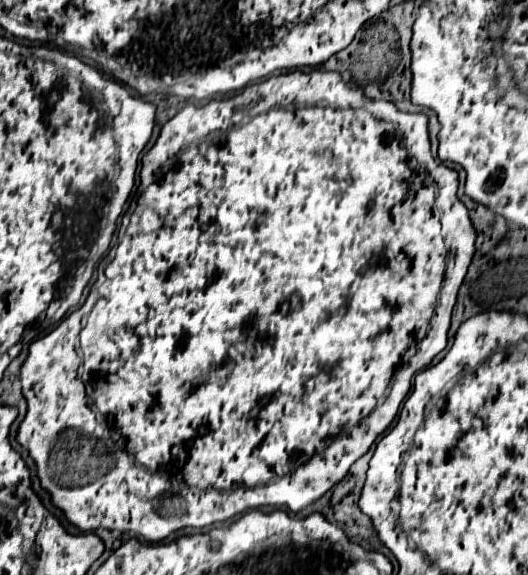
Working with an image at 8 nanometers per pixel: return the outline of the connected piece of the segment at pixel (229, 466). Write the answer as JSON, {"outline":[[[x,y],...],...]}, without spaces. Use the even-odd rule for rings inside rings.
{"outline":[[[314,69],[310,73],[302,73],[302,71],[292,71],[292,73],[284,73],[284,75],[276,75],[270,77],[262,83],[254,83],[252,87],[246,87],[242,93],[238,93],[232,99],[222,99],[222,101],[210,101],[202,107],[196,105],[186,105],[178,115],[174,115],[160,131],[158,141],[154,143],[154,147],[148,151],[148,155],[144,157],[144,167],[154,167],[154,183],[150,183],[138,197],[136,201],[136,209],[132,213],[128,231],[124,235],[124,239],[120,241],[120,245],[116,247],[116,257],[112,259],[112,263],[106,267],[106,281],[104,285],[98,288],[100,300],[94,300],[94,291],[92,288],[85,303],[74,311],[72,315],[68,315],[52,333],[36,339],[30,345],[30,355],[26,359],[26,363],[22,365],[22,393],[28,401],[28,413],[18,429],[18,443],[22,447],[26,447],[30,451],[30,457],[36,461],[38,465],[38,477],[44,489],[48,489],[48,493],[52,495],[52,503],[64,511],[64,515],[68,517],[68,521],[72,525],[76,525],[82,531],[94,531],[94,529],[112,529],[112,531],[130,531],[138,537],[142,537],[144,541],[162,541],[166,539],[170,533],[182,529],[182,527],[208,527],[212,523],[222,523],[242,511],[254,509],[254,507],[264,507],[264,505],[276,505],[282,507],[286,505],[290,511],[300,511],[304,507],[308,507],[310,503],[314,503],[316,499],[320,499],[328,489],[332,489],[350,469],[350,465],[360,459],[370,445],[376,441],[376,437],[380,433],[386,431],[386,427],[394,421],[398,407],[406,395],[406,391],[402,391],[400,395],[390,395],[390,387],[392,381],[398,373],[406,373],[406,369],[410,369],[410,377],[414,373],[418,373],[420,369],[428,367],[430,361],[446,347],[446,337],[448,337],[448,327],[450,327],[450,315],[452,315],[452,307],[456,303],[456,295],[458,289],[464,281],[464,275],[468,271],[470,259],[474,255],[474,241],[476,241],[476,231],[470,223],[468,217],[468,209],[464,207],[464,203],[456,197],[456,189],[458,189],[458,173],[454,169],[448,169],[446,165],[438,163],[432,153],[430,153],[430,139],[428,139],[428,117],[425,114],[404,113],[392,105],[390,101],[374,101],[368,99],[360,88],[351,88],[342,81],[338,71],[322,71],[322,69]],[[442,217],[446,217],[446,235],[442,231]],[[108,337],[114,337],[114,341],[118,339],[118,343],[108,343]],[[82,371],[86,371],[86,375],[90,375],[90,379],[86,381],[82,377]],[[66,431],[76,431],[82,437],[80,439],[88,439],[94,437],[98,439],[98,443],[90,443],[90,449],[86,445],[68,445],[68,441],[62,437],[62,433]]]}

